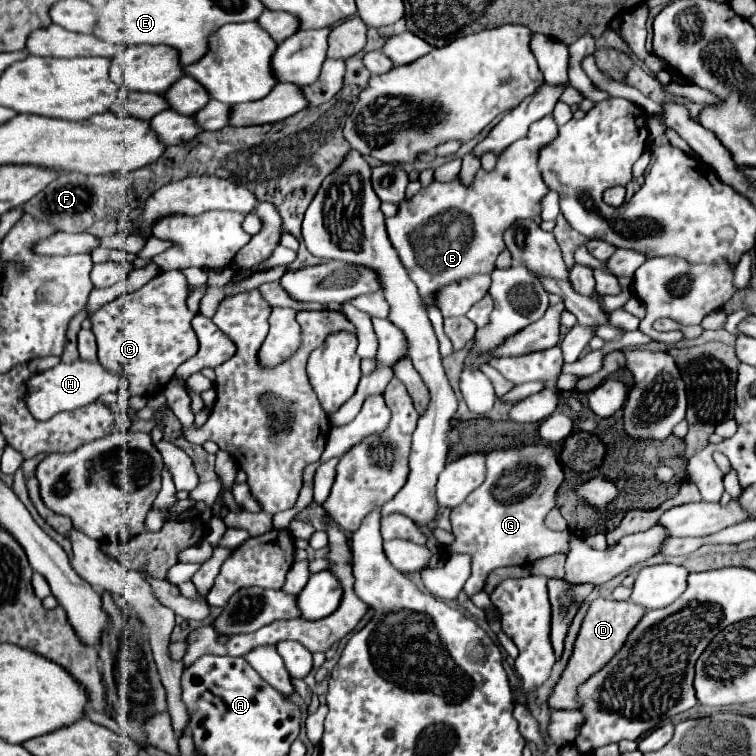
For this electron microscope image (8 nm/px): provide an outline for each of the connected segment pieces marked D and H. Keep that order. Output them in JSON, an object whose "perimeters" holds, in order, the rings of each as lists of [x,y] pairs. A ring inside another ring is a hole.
{"perimeters":[[[[597,598],[591,602],[583,624],[579,628],[579,634],[575,638],[575,646],[571,652],[571,658],[559,678],[559,682],[555,684],[553,692],[547,698],[547,704],[551,710],[573,710],[577,708],[575,704],[575,690],[579,684],[583,684],[591,674],[595,674],[599,668],[603,668],[613,654],[623,646],[625,636],[635,628],[635,624],[641,620],[641,616],[647,610],[631,604],[631,602],[615,602],[615,600],[605,600],[605,598]]],[[[85,360],[73,362],[73,364],[57,364],[51,370],[37,372],[25,382],[25,396],[23,402],[29,406],[29,412],[37,420],[49,420],[53,414],[63,410],[75,410],[81,406],[87,406],[95,402],[105,392],[117,392],[119,386],[125,384],[125,378],[105,370],[101,364],[91,364]],[[69,406],[69,408],[63,408]]]]}

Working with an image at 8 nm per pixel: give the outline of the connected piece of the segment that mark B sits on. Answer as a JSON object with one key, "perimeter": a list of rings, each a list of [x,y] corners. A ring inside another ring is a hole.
{"perimeter":[[[549,114],[537,120],[525,138],[505,148],[491,172],[479,168],[469,186],[461,182],[461,176],[455,176],[451,182],[433,180],[413,198],[401,200],[397,214],[385,220],[389,240],[427,304],[429,320],[441,344],[441,356],[451,354],[453,346],[443,332],[443,316],[435,304],[435,292],[445,288],[445,284],[463,280],[465,276],[491,274],[497,256],[505,250],[505,228],[517,220],[537,218],[541,214],[541,200],[547,196],[549,186],[541,180],[537,156],[543,146],[549,146],[549,142],[557,138],[557,134],[557,124]]]}

